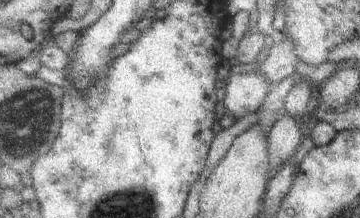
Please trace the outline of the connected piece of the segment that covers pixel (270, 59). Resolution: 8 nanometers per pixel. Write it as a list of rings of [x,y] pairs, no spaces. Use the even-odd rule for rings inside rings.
[[[285,36],[282,44],[271,44],[272,48],[266,53],[262,59],[262,72],[266,72],[275,85],[279,82],[294,76],[296,72],[296,64],[300,62],[300,58],[294,52],[292,42]]]

